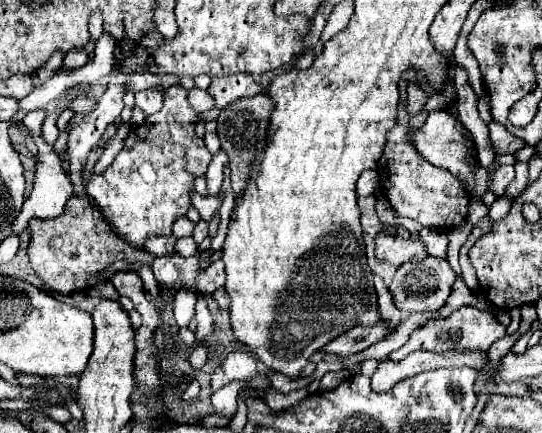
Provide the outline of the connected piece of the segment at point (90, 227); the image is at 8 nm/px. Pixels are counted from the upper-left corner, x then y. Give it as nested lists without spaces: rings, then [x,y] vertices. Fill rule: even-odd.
[[[71,196],[67,200],[65,212],[53,220],[33,218],[29,220],[31,242],[29,260],[37,276],[55,292],[71,294],[79,290],[89,290],[99,282],[107,282],[117,272],[139,272],[139,268],[151,266],[155,256],[121,240],[111,224],[103,218],[101,208],[89,196]]]

